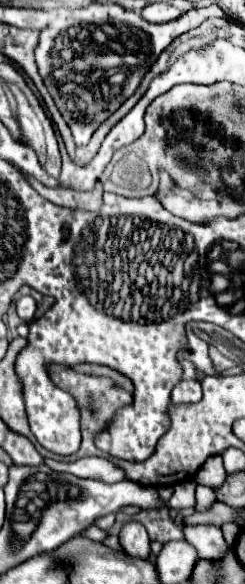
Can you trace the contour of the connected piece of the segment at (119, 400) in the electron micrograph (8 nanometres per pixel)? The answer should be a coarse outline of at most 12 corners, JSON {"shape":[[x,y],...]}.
{"shape":[[50,365],[54,385],[68,391],[82,413],[82,447],[68,457],[34,445],[56,461],[108,457],[94,445],[132,393],[108,377]]}

